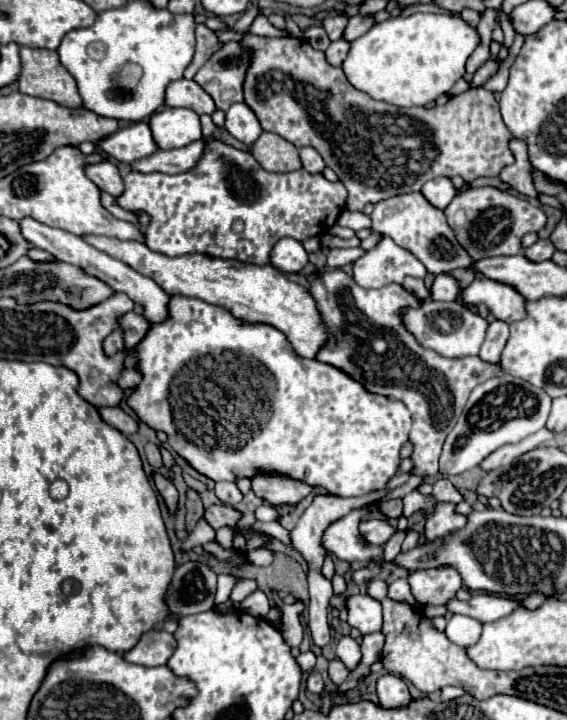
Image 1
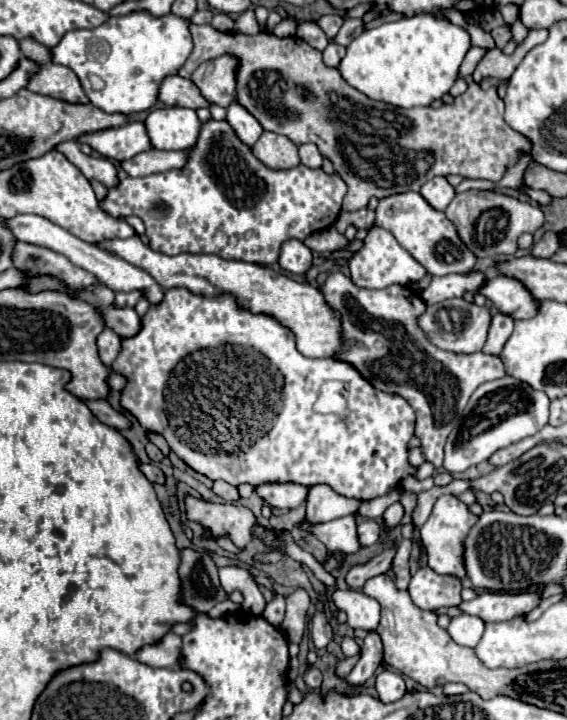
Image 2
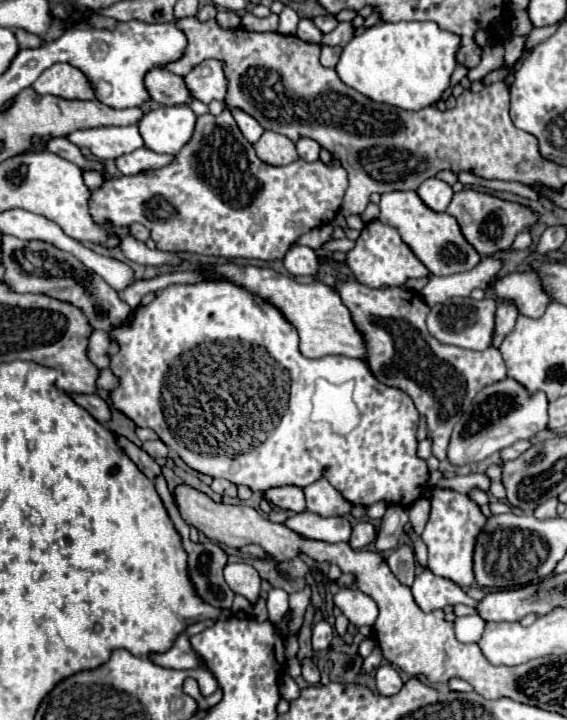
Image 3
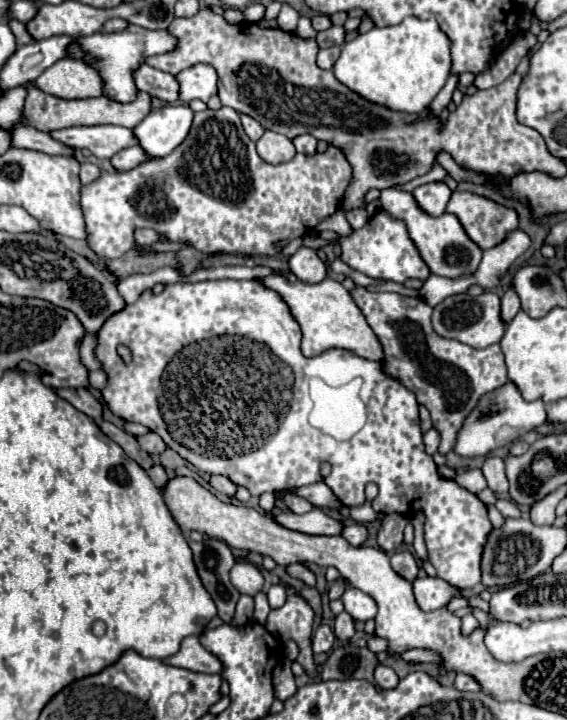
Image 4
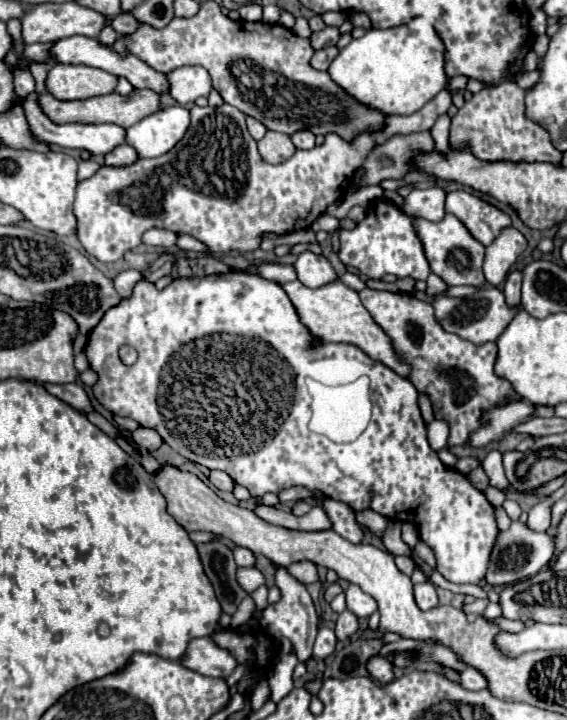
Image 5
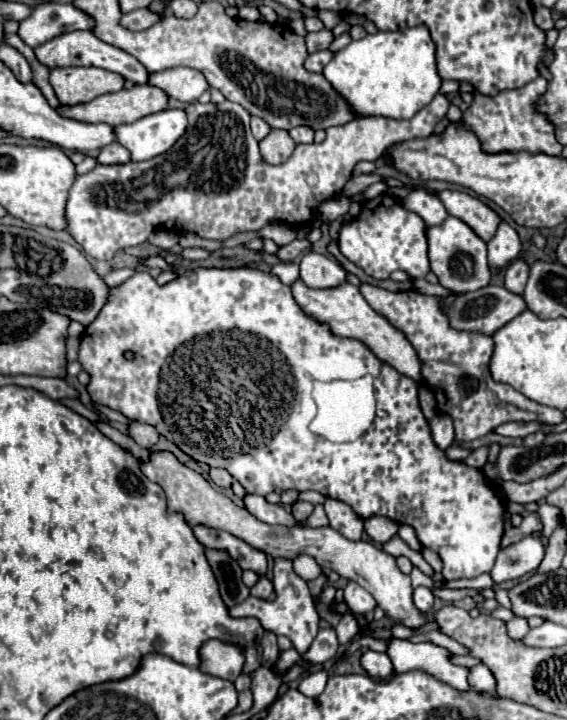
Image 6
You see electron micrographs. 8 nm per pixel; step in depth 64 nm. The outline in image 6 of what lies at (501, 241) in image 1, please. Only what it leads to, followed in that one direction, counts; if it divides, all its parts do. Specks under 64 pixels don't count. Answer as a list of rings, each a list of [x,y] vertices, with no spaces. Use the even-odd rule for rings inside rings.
[[[444,190],[440,192],[440,200],[444,202],[450,216],[466,222],[484,242],[488,242],[496,234],[498,224],[502,222],[502,218],[492,208],[466,192]]]

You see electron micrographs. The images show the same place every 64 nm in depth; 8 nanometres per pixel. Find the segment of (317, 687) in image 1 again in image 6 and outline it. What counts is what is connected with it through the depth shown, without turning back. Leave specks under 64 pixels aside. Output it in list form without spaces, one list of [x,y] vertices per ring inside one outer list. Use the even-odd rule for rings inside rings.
[[[276,558],[274,560],[274,590],[276,590],[276,600],[265,601],[253,596],[249,596],[242,604],[238,604],[236,608],[229,609],[230,616],[254,616],[260,620],[262,628],[268,630],[268,632],[274,632],[276,636],[286,636],[292,640],[294,648],[298,650],[298,654],[304,654],[312,640],[316,638],[318,634],[318,612],[316,612],[316,606],[314,606],[314,600],[310,596],[310,590],[308,590],[308,584],[292,570],[292,562],[290,560],[284,560],[284,558]]]

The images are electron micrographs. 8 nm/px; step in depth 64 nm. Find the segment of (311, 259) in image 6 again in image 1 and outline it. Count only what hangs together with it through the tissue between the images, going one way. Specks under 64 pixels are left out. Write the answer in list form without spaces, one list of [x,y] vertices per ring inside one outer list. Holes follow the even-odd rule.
[[[284,238],[276,242],[276,248],[272,248],[270,262],[282,272],[300,272],[308,264],[308,252],[298,240]]]

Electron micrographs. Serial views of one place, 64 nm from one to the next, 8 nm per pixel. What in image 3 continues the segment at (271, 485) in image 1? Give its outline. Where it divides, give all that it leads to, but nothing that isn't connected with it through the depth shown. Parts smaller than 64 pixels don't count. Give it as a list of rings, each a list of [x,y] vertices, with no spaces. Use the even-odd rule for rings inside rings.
[[[284,486],[284,488],[270,488],[268,492],[262,492],[262,496],[282,508],[282,510],[294,510],[294,512],[304,512],[304,490],[296,486]]]

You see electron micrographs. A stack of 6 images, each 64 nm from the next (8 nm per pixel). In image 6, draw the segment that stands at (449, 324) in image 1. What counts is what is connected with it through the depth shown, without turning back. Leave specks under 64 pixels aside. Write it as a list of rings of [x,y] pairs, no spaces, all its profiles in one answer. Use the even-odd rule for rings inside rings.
[[[488,284],[486,288],[480,288],[476,292],[466,292],[460,294],[448,308],[444,308],[444,314],[448,316],[448,322],[452,328],[460,332],[480,332],[486,336],[494,336],[496,330],[500,330],[504,324],[508,324],[514,316],[526,310],[526,302],[522,296],[508,292],[504,286]]]

